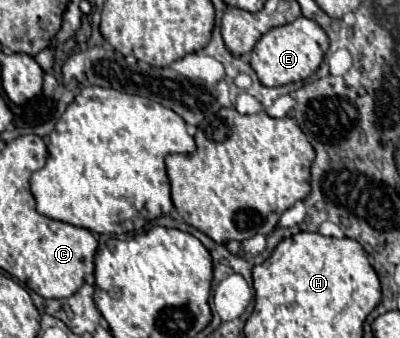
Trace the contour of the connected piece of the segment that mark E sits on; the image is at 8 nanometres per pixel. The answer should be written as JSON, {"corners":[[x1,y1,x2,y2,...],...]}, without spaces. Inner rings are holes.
{"corners":[[298,16,290,24,268,30,256,42,256,46,250,54,250,66,258,74,258,80,262,86,284,86,284,84,298,82,298,80,312,76,318,70,326,50,328,50,326,32,314,20]]}

